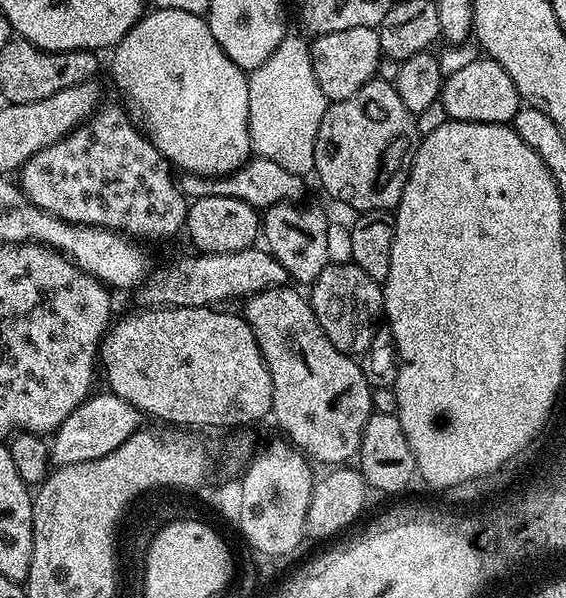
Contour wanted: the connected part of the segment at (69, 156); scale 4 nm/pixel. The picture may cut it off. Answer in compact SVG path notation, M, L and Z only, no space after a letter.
M116 103L116 105L106 105L104 104L102 107L96 109L95 114L88 121L84 121L82 125L78 125L68 137L62 137L57 143L53 143L41 151L37 151L37 155L30 157L24 163L22 169L18 170L17 184L22 189L23 194L34 205L39 207L41 211L45 211L54 217L60 217L62 221L68 221L74 225L92 225L98 229L112 229L115 233L122 233L132 239L138 239L143 243L148 243L147 241L167 241L178 229L180 232L187 224L188 198L184 197L183 192L179 190L179 183L176 174L173 172L171 162L164 159L161 151L157 151L157 147L153 147L153 143L149 138L135 127L135 124L131 122L131 118L127 115L126 108L119 103Z

